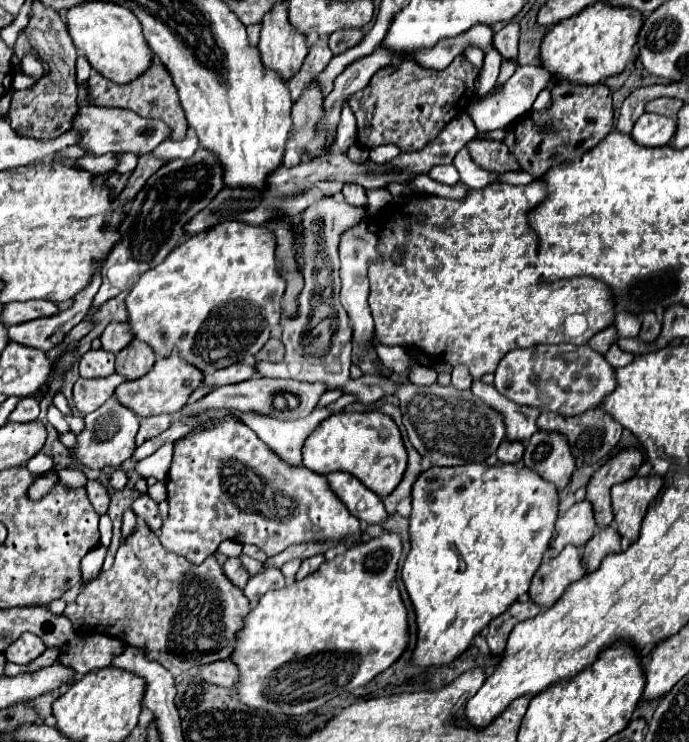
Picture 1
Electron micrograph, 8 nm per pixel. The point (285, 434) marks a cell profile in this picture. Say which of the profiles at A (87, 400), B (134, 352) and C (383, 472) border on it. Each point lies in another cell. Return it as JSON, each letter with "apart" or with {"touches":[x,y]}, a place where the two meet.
{"A":"apart","B":"apart","C":{"touches":[309,436]}}

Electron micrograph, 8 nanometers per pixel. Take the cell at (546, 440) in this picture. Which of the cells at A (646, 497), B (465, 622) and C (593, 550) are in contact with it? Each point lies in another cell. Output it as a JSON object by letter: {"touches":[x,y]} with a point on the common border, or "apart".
{"A":"apart","B":{"touches":[541,478]},"C":"apart"}

